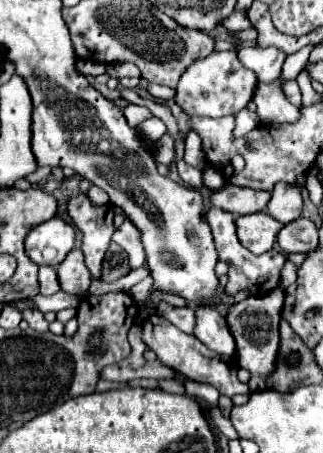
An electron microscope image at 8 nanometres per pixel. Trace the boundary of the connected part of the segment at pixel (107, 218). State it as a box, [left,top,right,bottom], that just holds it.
[69,195,115,279]

